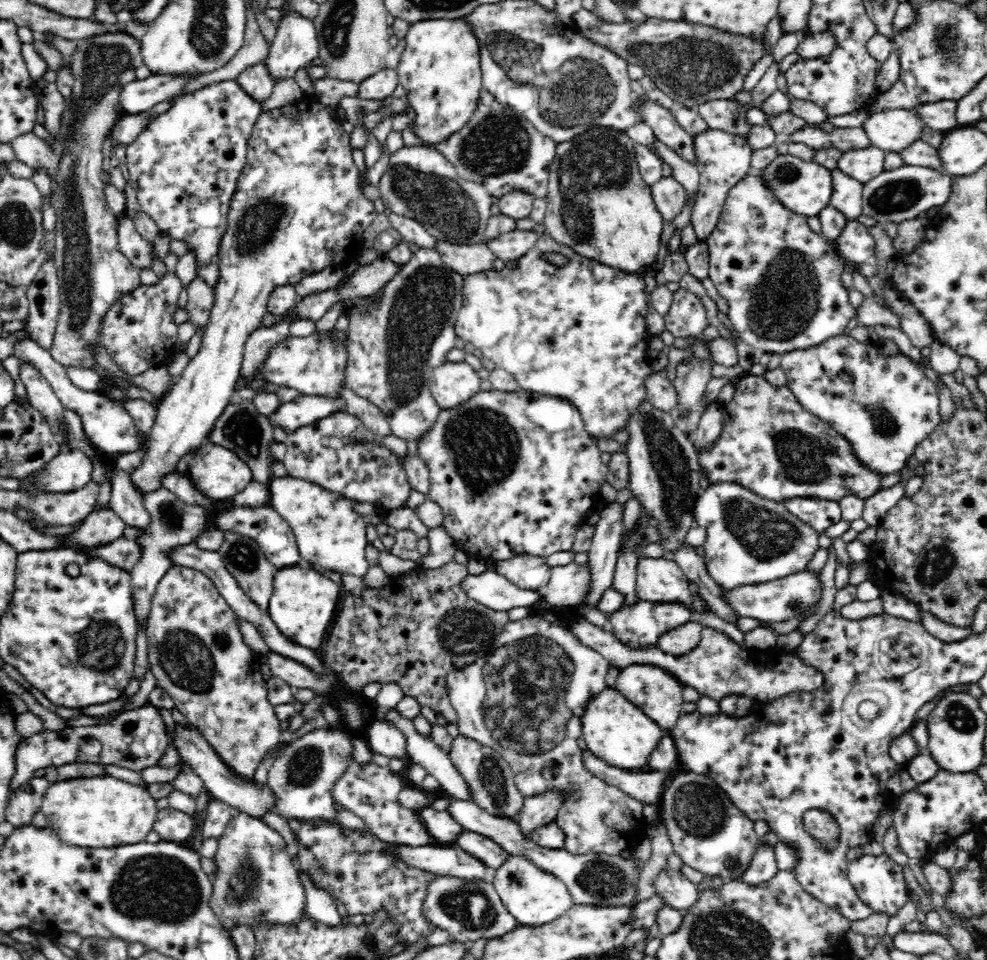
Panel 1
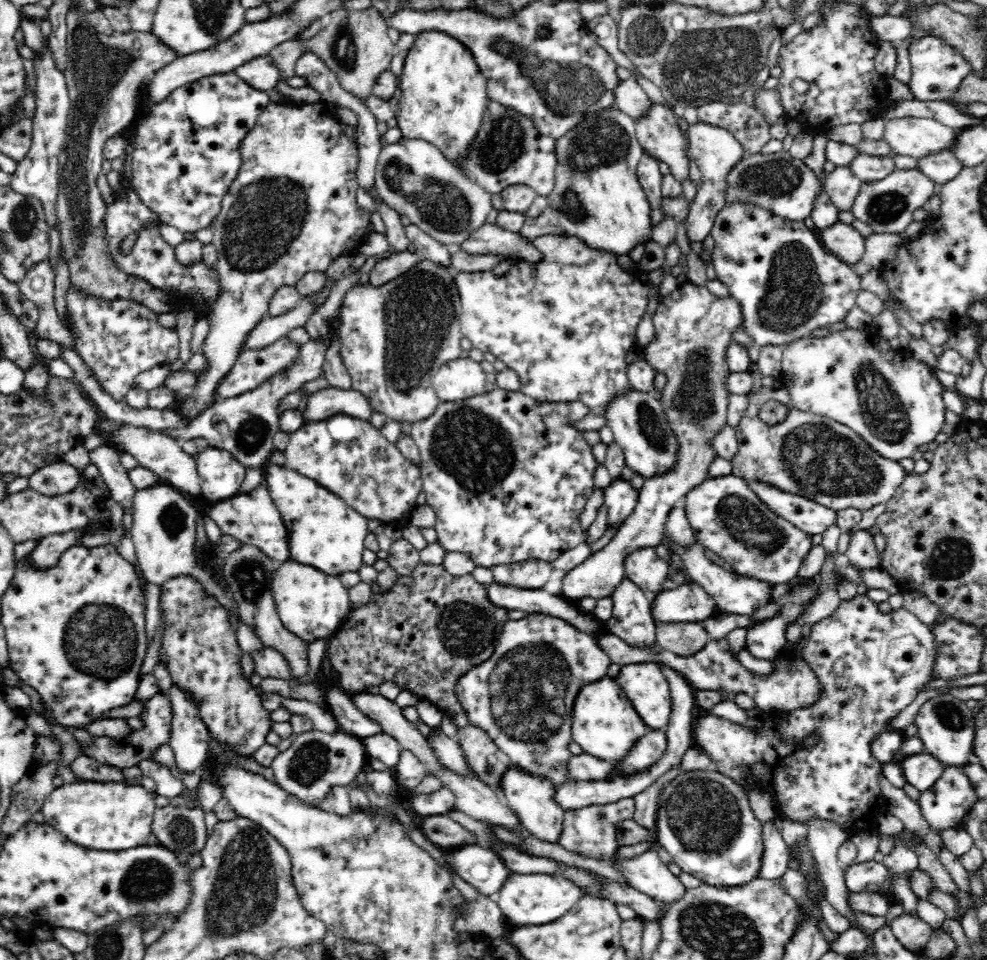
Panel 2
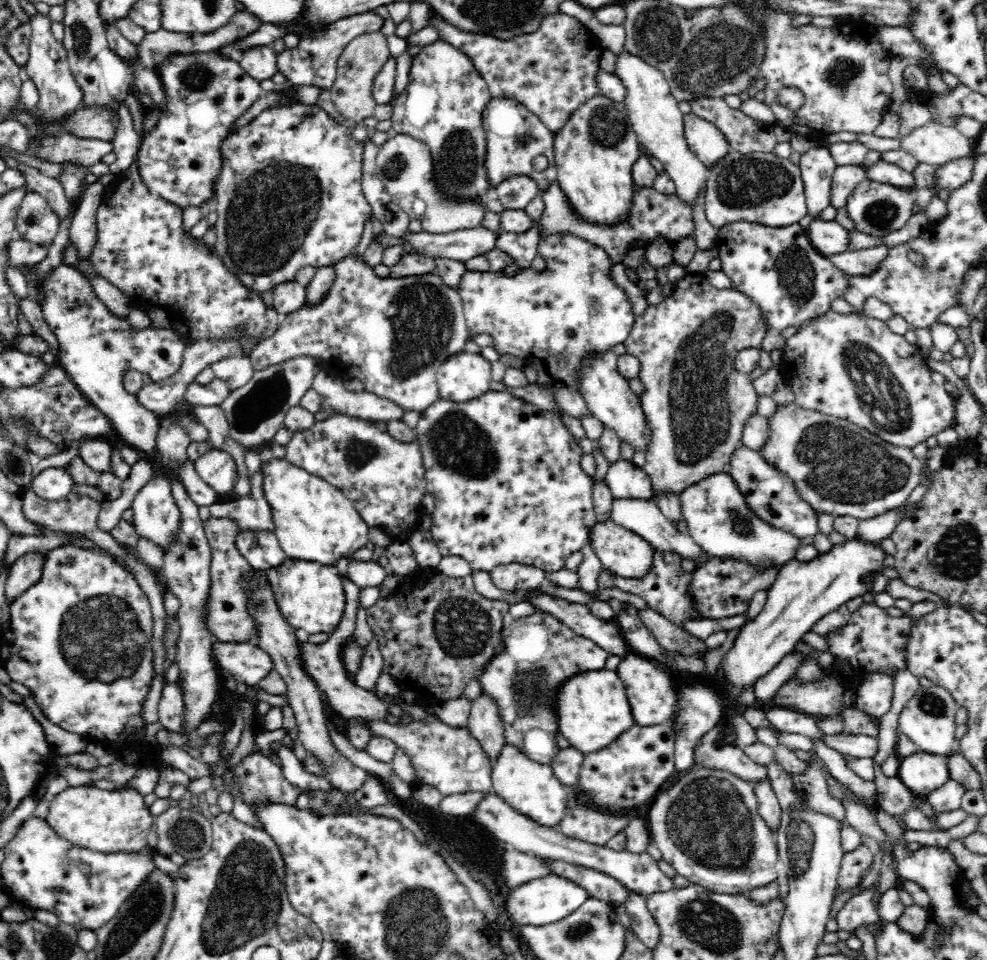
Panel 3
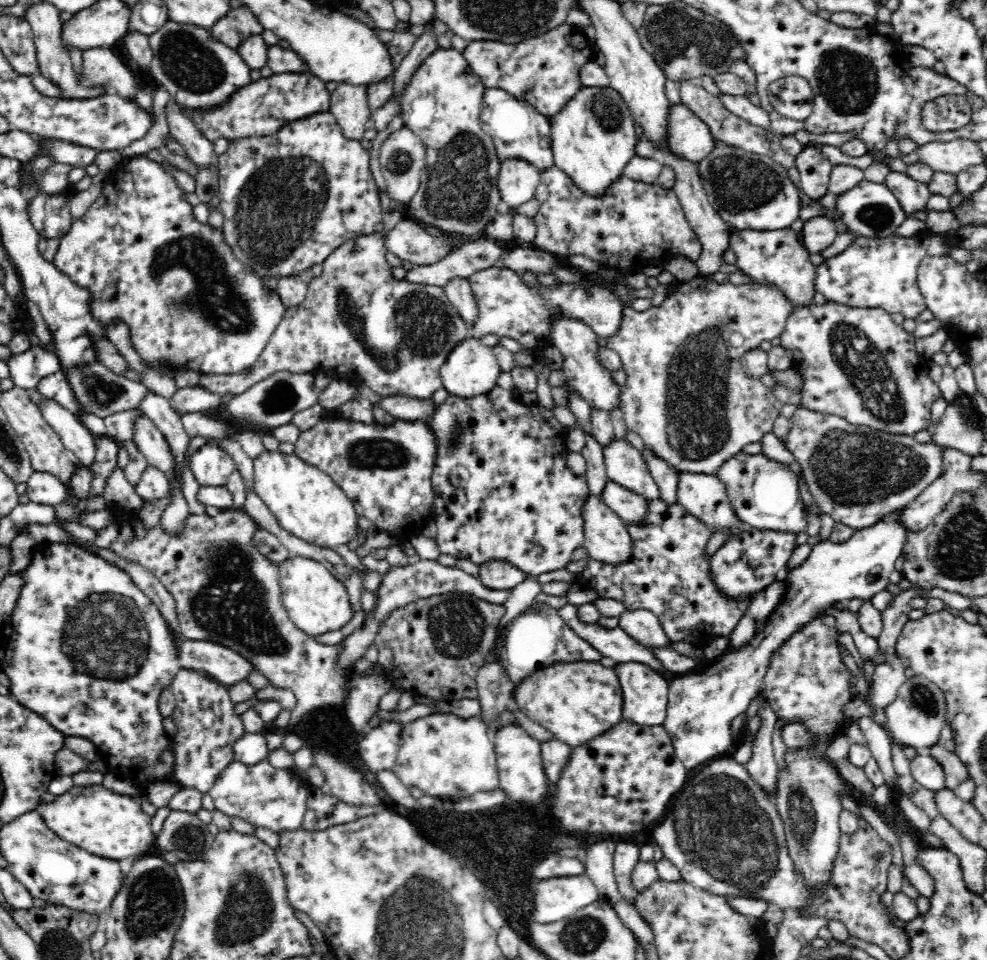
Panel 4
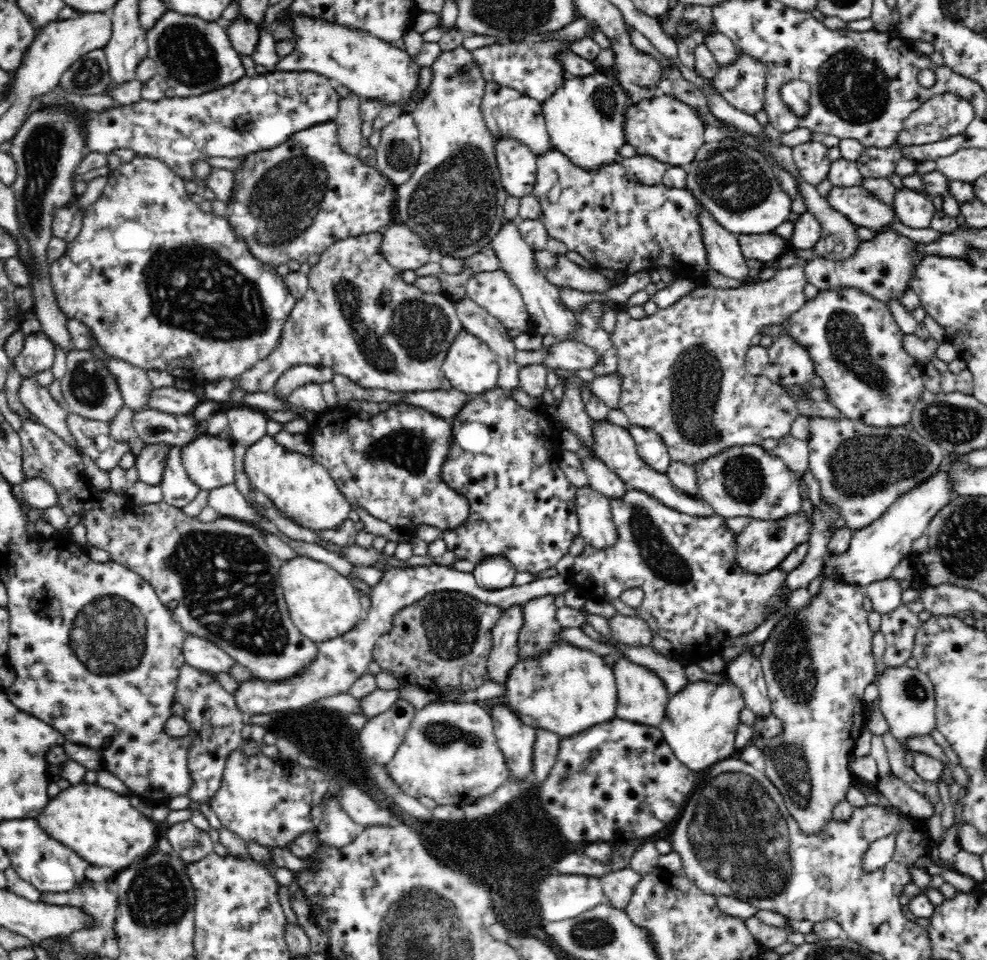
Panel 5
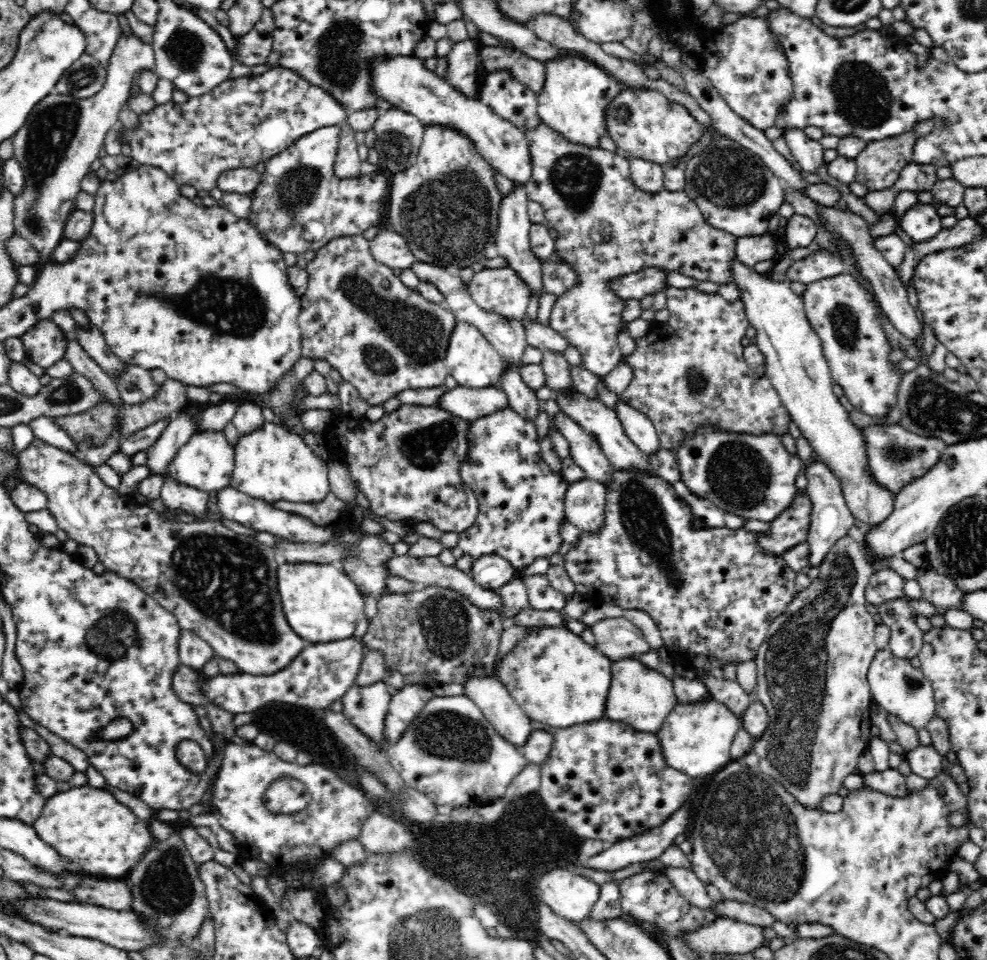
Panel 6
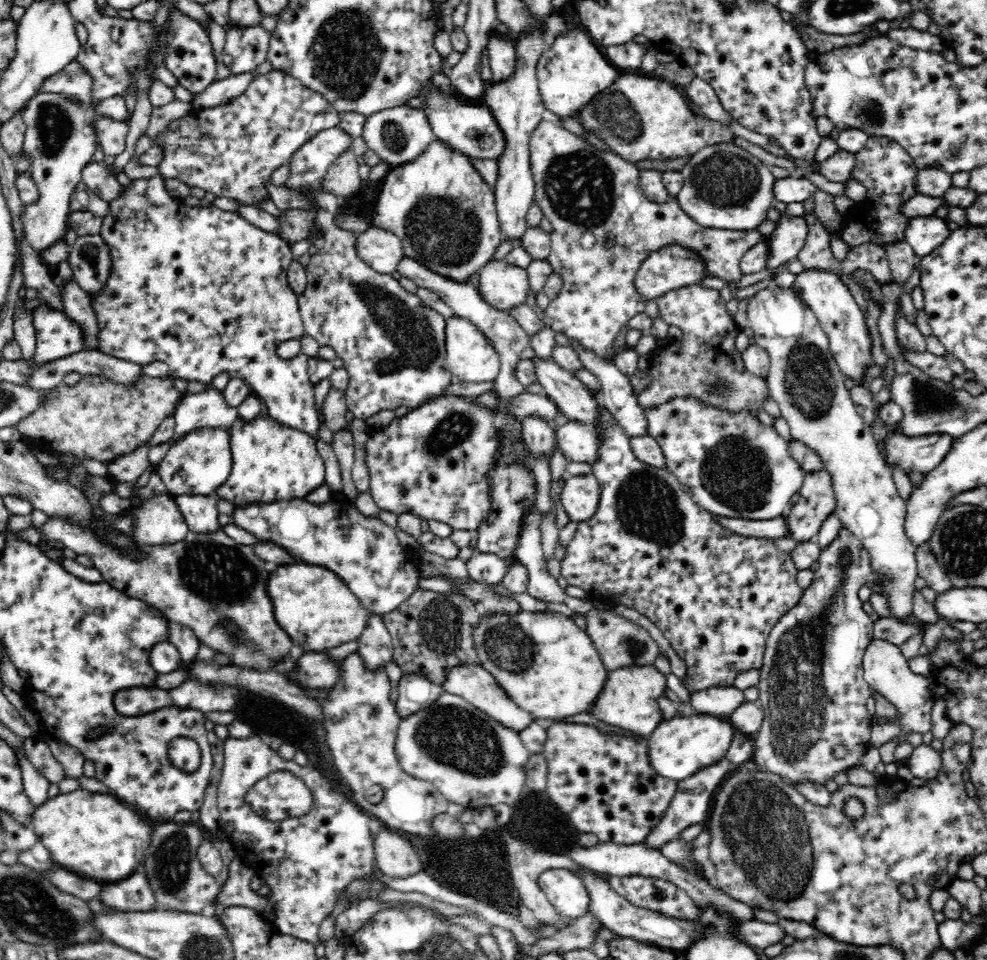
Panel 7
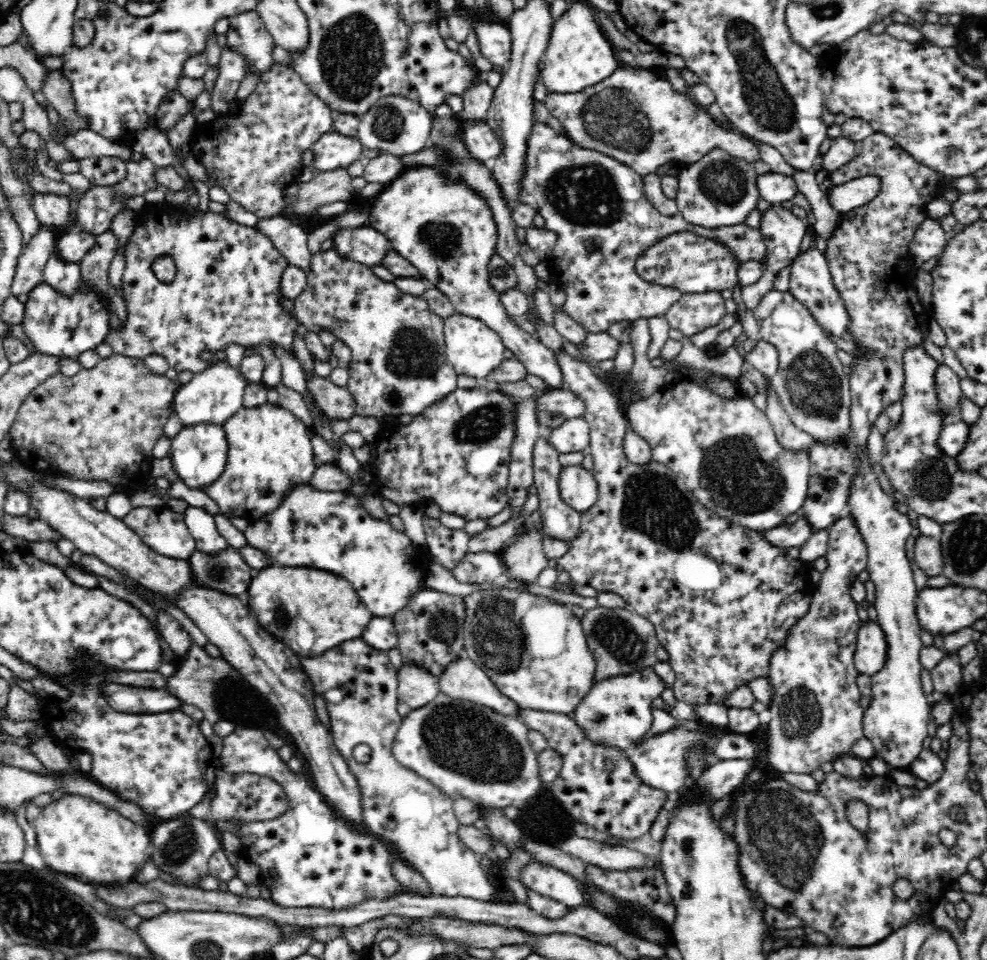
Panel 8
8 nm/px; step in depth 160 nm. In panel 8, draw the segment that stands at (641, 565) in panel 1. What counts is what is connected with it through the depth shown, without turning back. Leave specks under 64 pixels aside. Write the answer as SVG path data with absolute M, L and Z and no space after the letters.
M582 464L561 466L559 487L563 501L581 513L596 504L599 495L593 470L586 470Z

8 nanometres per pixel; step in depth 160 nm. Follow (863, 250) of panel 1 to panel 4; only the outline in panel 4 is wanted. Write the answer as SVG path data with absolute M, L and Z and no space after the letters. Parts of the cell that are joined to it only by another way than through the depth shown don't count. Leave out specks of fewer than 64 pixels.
M814 216L803 222L799 231L801 243L809 253L820 252L828 248L837 237L834 221L826 216Z

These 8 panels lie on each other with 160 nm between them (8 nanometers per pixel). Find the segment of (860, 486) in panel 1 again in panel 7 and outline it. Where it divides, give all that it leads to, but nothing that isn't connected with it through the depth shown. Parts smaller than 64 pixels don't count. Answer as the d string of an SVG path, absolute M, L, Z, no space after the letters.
M937 433L924 437L894 434L886 440L886 454L890 468L900 466L905 473L930 473L946 458L956 439L950 434Z

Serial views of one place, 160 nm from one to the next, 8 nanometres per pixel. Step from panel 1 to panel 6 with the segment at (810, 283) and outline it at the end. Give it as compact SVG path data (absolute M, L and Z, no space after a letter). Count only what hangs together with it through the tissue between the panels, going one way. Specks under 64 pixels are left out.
M772 234L743 236L736 241L736 260L754 269L762 260L776 260L780 250L779 240Z

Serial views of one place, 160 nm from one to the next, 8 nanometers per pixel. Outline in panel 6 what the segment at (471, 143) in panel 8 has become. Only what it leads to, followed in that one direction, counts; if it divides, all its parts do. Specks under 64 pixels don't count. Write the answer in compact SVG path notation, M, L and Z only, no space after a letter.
M398 56L398 58L386 58L374 64L373 88L388 104L393 104L396 108L401 108L410 114L417 116L424 125L442 125L442 127L452 128L474 143L474 147L482 158L491 164L495 170L503 174L513 182L528 182L532 170L528 141L524 136L524 130L517 127L509 120L498 116L489 106L482 104L477 98L470 98L457 88L454 88L449 81L440 78L438 75L429 72L424 68L423 60L415 57Z

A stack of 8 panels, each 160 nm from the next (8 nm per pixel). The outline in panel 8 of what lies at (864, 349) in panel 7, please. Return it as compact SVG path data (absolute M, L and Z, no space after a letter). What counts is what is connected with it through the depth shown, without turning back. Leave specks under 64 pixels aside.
M810 247L805 251L799 251L796 258L790 264L790 280L789 288L790 294L800 301L812 316L818 321L818 324L836 336L845 336L848 330L848 322L850 322L850 315L844 307L844 301L840 297L840 293L836 291L834 283L832 283L832 275L826 262L826 257L818 247Z

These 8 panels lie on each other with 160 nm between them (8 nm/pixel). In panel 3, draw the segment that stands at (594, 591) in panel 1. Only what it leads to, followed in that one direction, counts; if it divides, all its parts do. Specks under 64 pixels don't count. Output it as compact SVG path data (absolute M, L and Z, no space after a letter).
M621 456L616 462L610 463L605 480L614 498L646 500L653 496L652 481L644 468Z

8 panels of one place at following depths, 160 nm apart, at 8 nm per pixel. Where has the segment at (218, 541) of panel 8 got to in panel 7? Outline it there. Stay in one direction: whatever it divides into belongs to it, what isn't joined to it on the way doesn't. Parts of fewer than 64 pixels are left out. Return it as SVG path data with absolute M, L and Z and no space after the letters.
M175 494L173 496L175 503L178 505L180 512L183 514L189 530L196 534L216 534L217 530L222 529L218 523L217 500L211 495L190 495L190 494Z

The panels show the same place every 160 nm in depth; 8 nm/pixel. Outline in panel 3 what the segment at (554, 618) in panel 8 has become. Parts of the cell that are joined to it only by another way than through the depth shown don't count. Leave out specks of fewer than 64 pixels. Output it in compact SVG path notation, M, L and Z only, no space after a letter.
M605 668L584 670L569 676L556 689L552 707L560 734L568 740L570 746L584 754L606 748L635 723L622 680L615 670Z

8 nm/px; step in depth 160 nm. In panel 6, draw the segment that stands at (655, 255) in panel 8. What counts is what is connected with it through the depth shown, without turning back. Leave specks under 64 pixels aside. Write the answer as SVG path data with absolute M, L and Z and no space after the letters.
M659 266L642 268L640 272L621 276L611 282L612 290L620 298L640 300L646 295L655 295L664 290L667 284L667 276L670 270L664 270Z

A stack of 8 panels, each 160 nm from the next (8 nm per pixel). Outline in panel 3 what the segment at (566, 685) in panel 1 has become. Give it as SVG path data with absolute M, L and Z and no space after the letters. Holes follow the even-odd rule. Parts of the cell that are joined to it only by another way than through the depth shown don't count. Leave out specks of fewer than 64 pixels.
M537 610L535 613L516 619L508 619L501 632L500 656L496 654L487 671L482 675L483 692L489 694L497 703L505 730L505 739L508 744L516 746L532 760L540 764L550 764L554 758L554 752L560 749L556 745L556 713L552 707L552 700L556 696L556 689L564 683L569 676L584 670L602 670L608 653L591 640L576 634L569 626L560 622L548 612ZM571 802L556 828L566 836L604 845L612 836L623 831L631 819L630 813L606 813Z

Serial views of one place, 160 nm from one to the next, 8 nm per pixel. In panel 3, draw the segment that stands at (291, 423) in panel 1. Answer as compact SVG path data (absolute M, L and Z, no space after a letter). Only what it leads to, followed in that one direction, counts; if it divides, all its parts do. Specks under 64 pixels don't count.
M319 370L314 376L313 389L324 397L324 411L334 410L336 414L349 415L366 421L382 422L401 420L406 409L394 401L376 396L368 391L349 392L343 387L340 377Z

